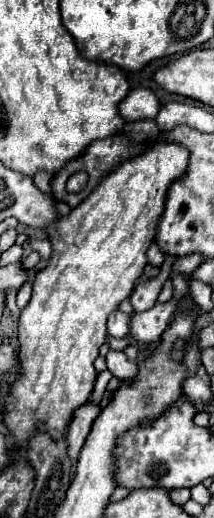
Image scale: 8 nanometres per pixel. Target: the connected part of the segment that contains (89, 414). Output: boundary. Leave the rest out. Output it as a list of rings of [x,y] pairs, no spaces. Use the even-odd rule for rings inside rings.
[[[87,401],[85,405],[81,405],[79,409],[75,409],[75,413],[73,413],[73,419],[71,419],[71,423],[69,423],[69,433],[67,433],[67,441],[69,441],[69,449],[71,449],[71,457],[75,457],[75,461],[77,461],[77,455],[79,455],[79,449],[83,447],[83,441],[85,441],[85,437],[87,437],[87,433],[91,431],[91,423],[95,421],[95,417],[99,415],[99,411],[101,411],[101,405],[99,403],[93,403],[93,401]]]

